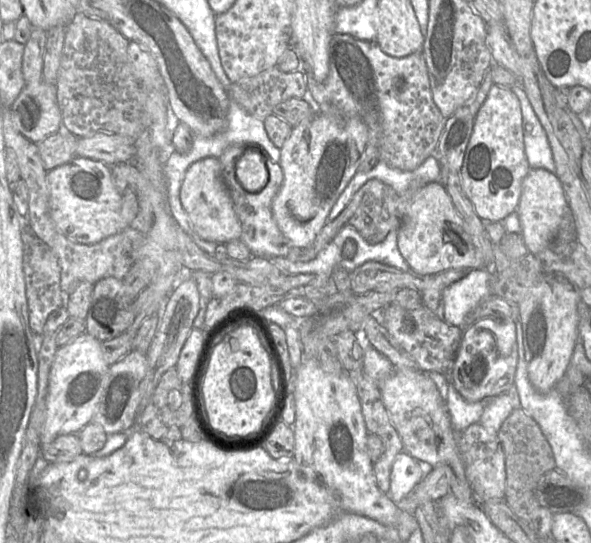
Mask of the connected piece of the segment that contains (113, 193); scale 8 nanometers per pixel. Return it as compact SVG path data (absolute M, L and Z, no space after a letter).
M76 156L47 172L49 210L56 228L69 240L95 244L130 226L122 215L122 196L115 188L110 166Z

